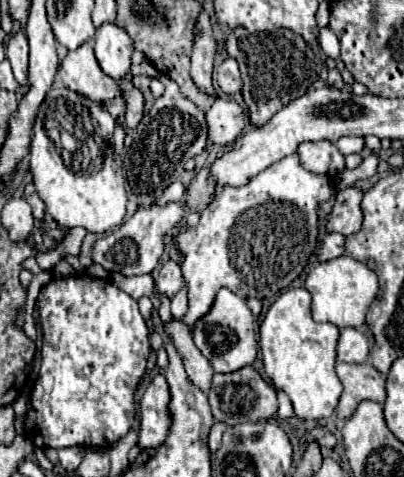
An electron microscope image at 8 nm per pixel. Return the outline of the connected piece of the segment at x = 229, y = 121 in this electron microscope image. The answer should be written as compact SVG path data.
M221 97L215 99L205 117L209 127L209 143L215 145L233 143L241 135L247 121L243 109L233 99L221 99Z

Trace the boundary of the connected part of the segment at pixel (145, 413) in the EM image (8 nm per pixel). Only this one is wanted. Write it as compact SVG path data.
M159 373L151 379L151 383L147 385L141 403L139 403L139 441L137 445L141 449L151 449L151 447L159 447L167 433L169 433L169 425L171 425L171 417L169 417L169 387L165 377Z

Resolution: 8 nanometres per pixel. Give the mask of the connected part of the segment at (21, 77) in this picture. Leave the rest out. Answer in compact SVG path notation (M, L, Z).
M17 31L5 43L5 55L13 67L19 85L27 85L27 65L29 65L29 45L25 31Z

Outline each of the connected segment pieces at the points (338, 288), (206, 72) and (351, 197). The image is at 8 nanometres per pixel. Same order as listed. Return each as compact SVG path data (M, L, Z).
M341 255L337 259L319 263L313 267L305 279L305 289L311 293L313 303L311 303L311 313L317 323L333 323L339 329L343 327L355 327L359 329L365 323L365 315L369 305L375 301L377 291L379 291L379 279L377 275L363 265L361 261Z
M201 11L201 15L197 17L197 27L199 27L201 35L195 39L195 45L193 45L191 79L201 91L205 91L207 95L215 95L215 87L213 87L213 81L211 81L215 39L213 39L213 33L211 33L209 15L205 11Z
M347 187L339 191L331 213L325 217L325 229L329 233L337 231L345 237L357 233L363 225L363 213L359 207L361 199L363 199L363 191L357 187Z

